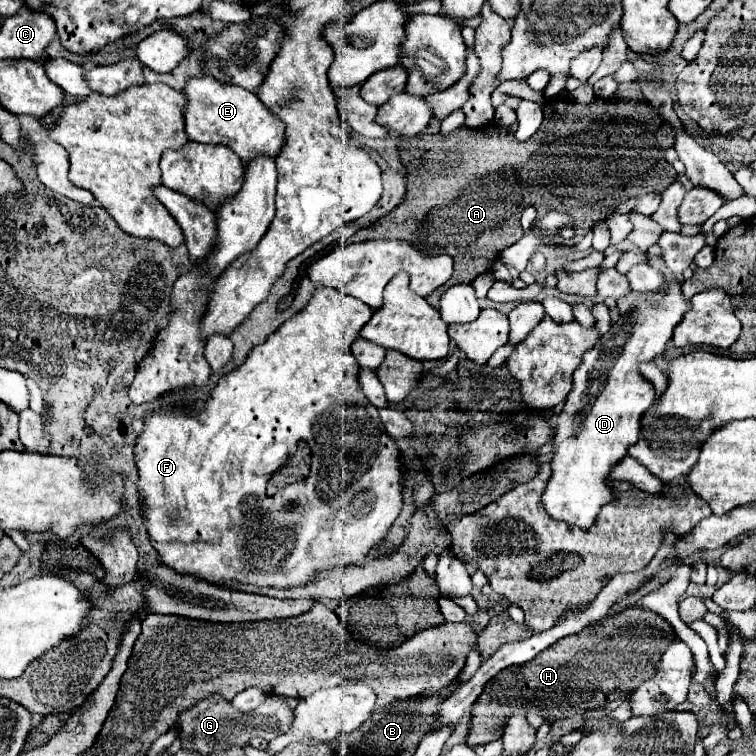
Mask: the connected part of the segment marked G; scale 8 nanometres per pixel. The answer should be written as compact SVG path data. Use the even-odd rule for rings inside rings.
M209 696L205 702L201 700L195 708L191 708L191 712L183 712L183 716L179 716L177 720L177 726L181 728L181 738L185 740L183 748L209 752L211 748L223 748L223 744L243 746L249 742L251 736L261 736L267 742L271 742L273 738L289 732L293 720L295 712L281 696L269 696L257 710L247 714L239 714L239 710L235 710L231 702L223 700L221 696Z

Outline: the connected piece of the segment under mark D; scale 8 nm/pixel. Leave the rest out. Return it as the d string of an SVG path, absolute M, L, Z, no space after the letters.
M669 280L667 286L653 298L637 298L635 308L627 314L621 314L617 322L611 324L611 330L599 338L599 342L585 352L583 364L573 374L573 388L567 396L567 402L559 414L557 426L555 426L555 450L553 450L553 474L549 478L549 484L543 492L543 504L547 514L551 514L555 520L565 520L571 526L589 528L599 512L599 508L607 502L611 502L611 488L605 484L609 478L609 470L613 464L617 464L621 458L627 456L627 448L639 440L639 422L645 410L649 410L655 402L655 388L653 384L643 378L639 372L639 364L653 362L657 356L661 356L667 348L667 342L673 336L673 328L681 322L685 312L689 312L691 302L685 300L681 292L681 282Z

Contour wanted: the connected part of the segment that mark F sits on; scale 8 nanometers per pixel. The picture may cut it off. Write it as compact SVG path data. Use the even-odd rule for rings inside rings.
M317 288L315 294L311 296L309 304L297 312L287 324L283 324L277 332L273 332L263 344L255 346L245 362L223 374L217 382L217 386L211 390L209 398L205 400L201 412L195 414L185 414L181 410L173 408L157 408L153 412L145 414L145 428L137 438L135 444L135 464L139 470L139 480L137 480L137 490L139 496L143 498L143 516L145 516L145 528L149 532L151 546L159 552L161 560L165 566L175 570L177 574L187 574L187 576L197 576L199 580L207 582L241 582L241 584L251 584L257 588L297 588L309 584L315 574L323 570L331 570L335 566L349 566L349 564L359 564L367 558L369 550L377 546L385 536L387 530L391 528L393 520L401 512L401 462L399 462L399 450L391 436L387 434L377 408L365 400L359 384L357 384L357 372L359 364L355 356L351 354L351 344L355 338L359 338L359 330L365 326L365 322L373 316L373 310L363 304L361 300L355 300L353 296L343 294L337 288ZM299 440L309 442L313 450L313 464L311 464L311 474L307 480L295 482L293 486L287 486L285 490L279 490L273 498L265 494L265 486L271 478L273 472L277 472L289 458L291 452L297 450ZM291 506L291 510L283 510L285 516L281 516L281 508Z

